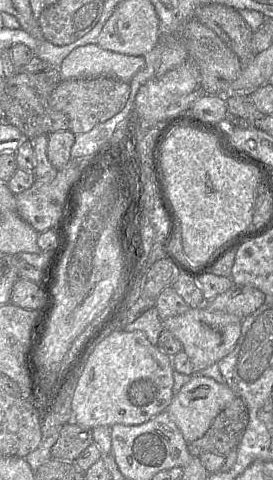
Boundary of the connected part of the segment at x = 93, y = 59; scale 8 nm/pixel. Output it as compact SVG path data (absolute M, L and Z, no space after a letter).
M87 44L71 51L59 71L62 80L108 77L130 83L144 66L144 56L125 55L102 49L97 44Z

